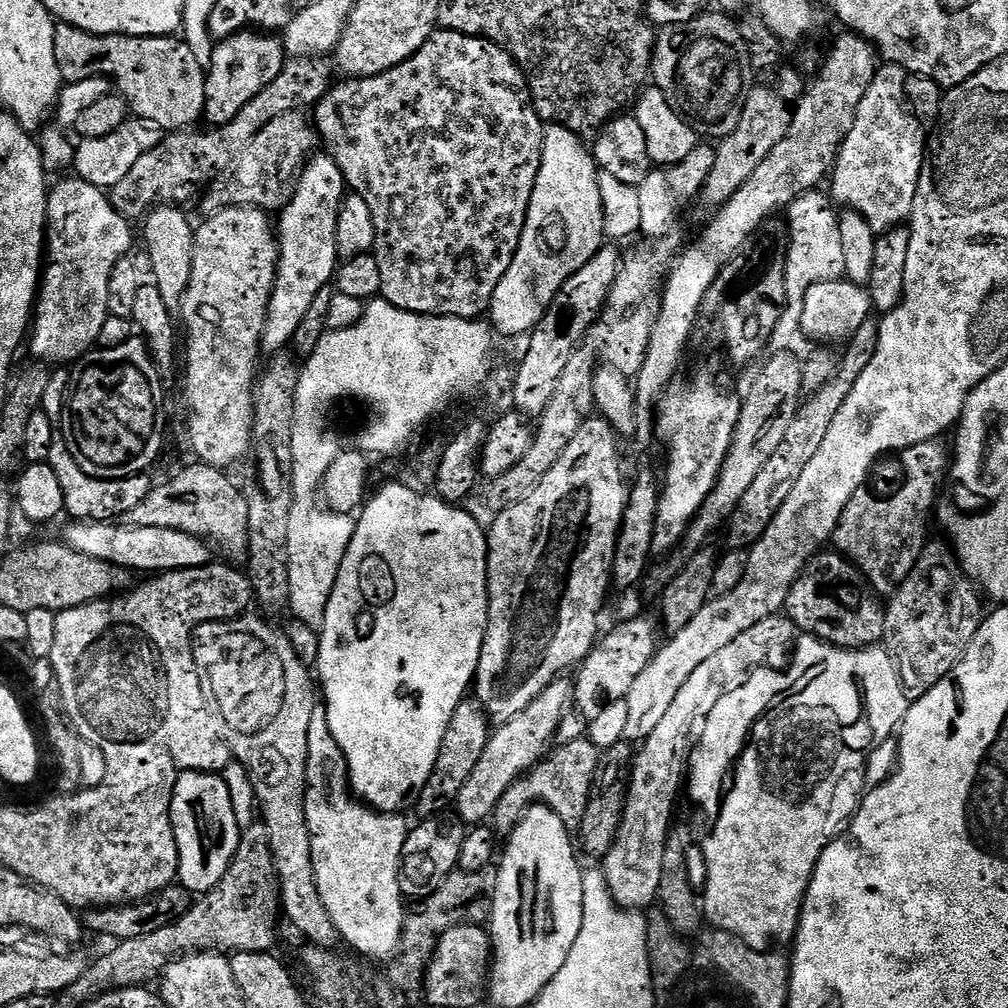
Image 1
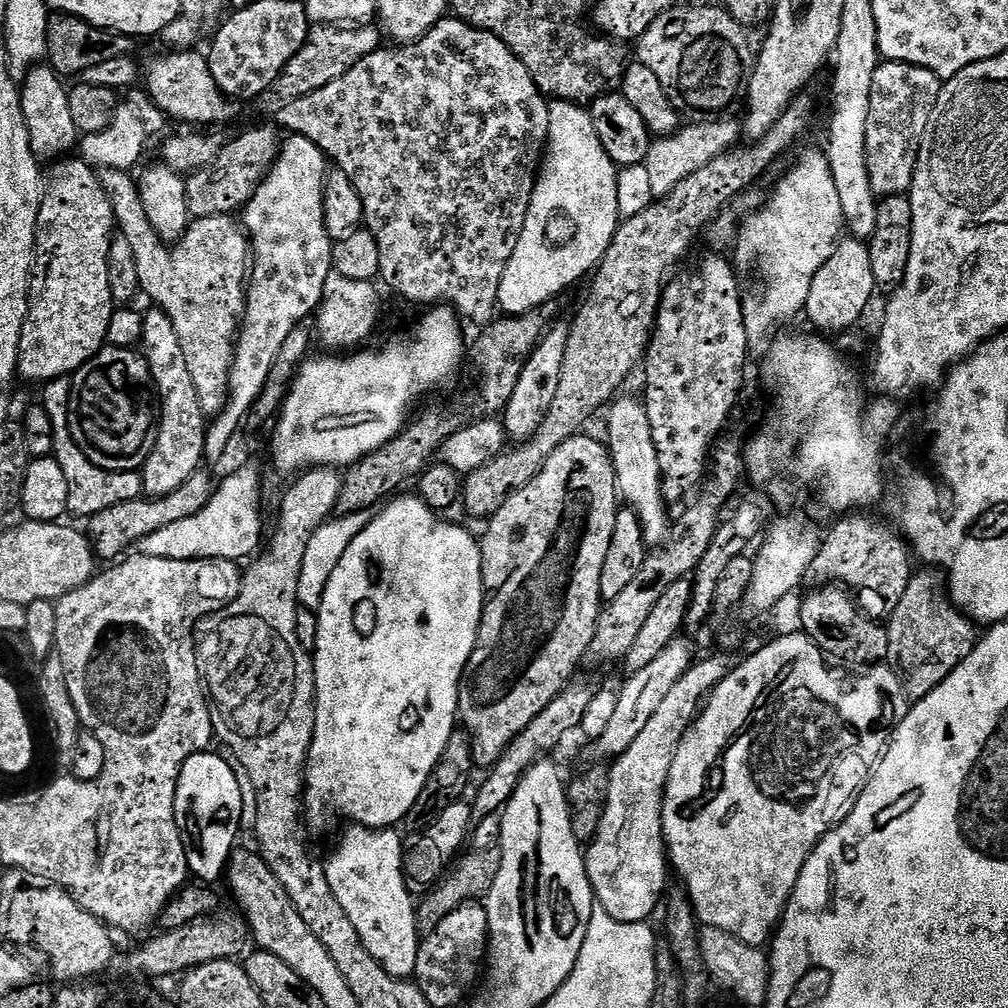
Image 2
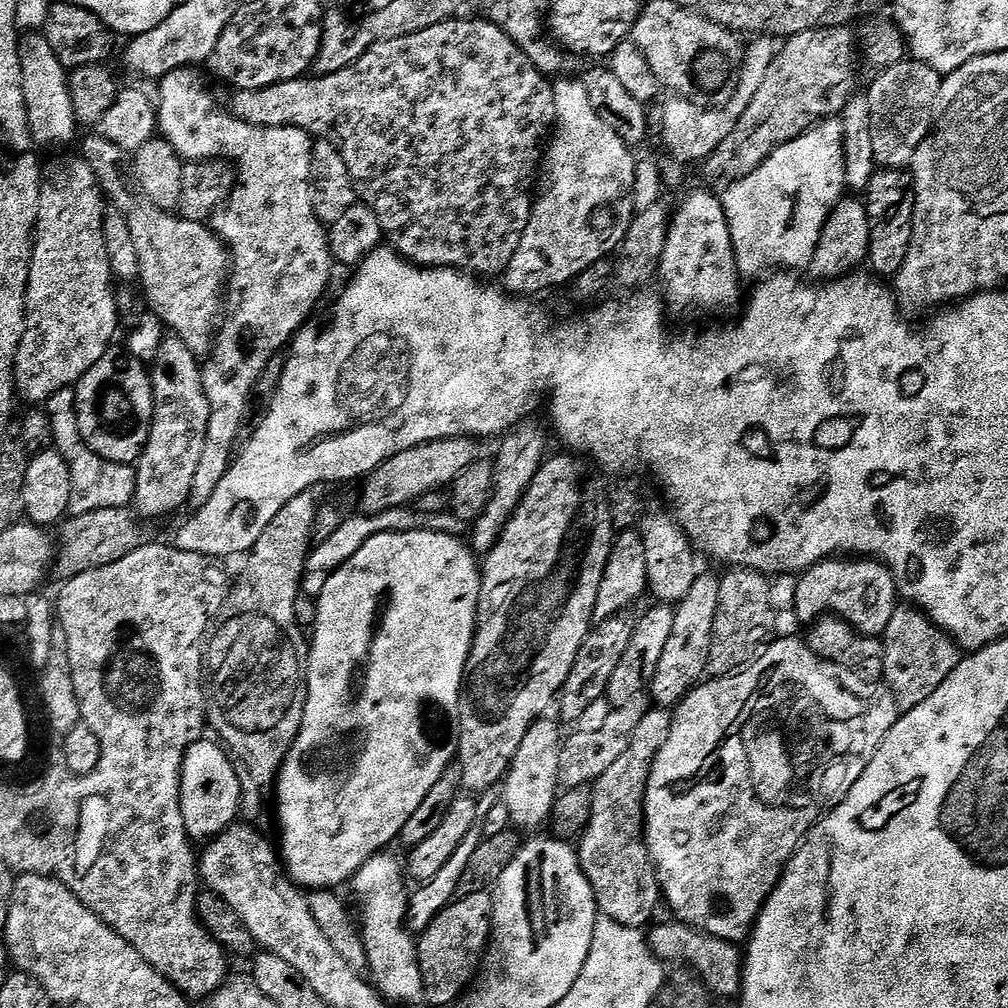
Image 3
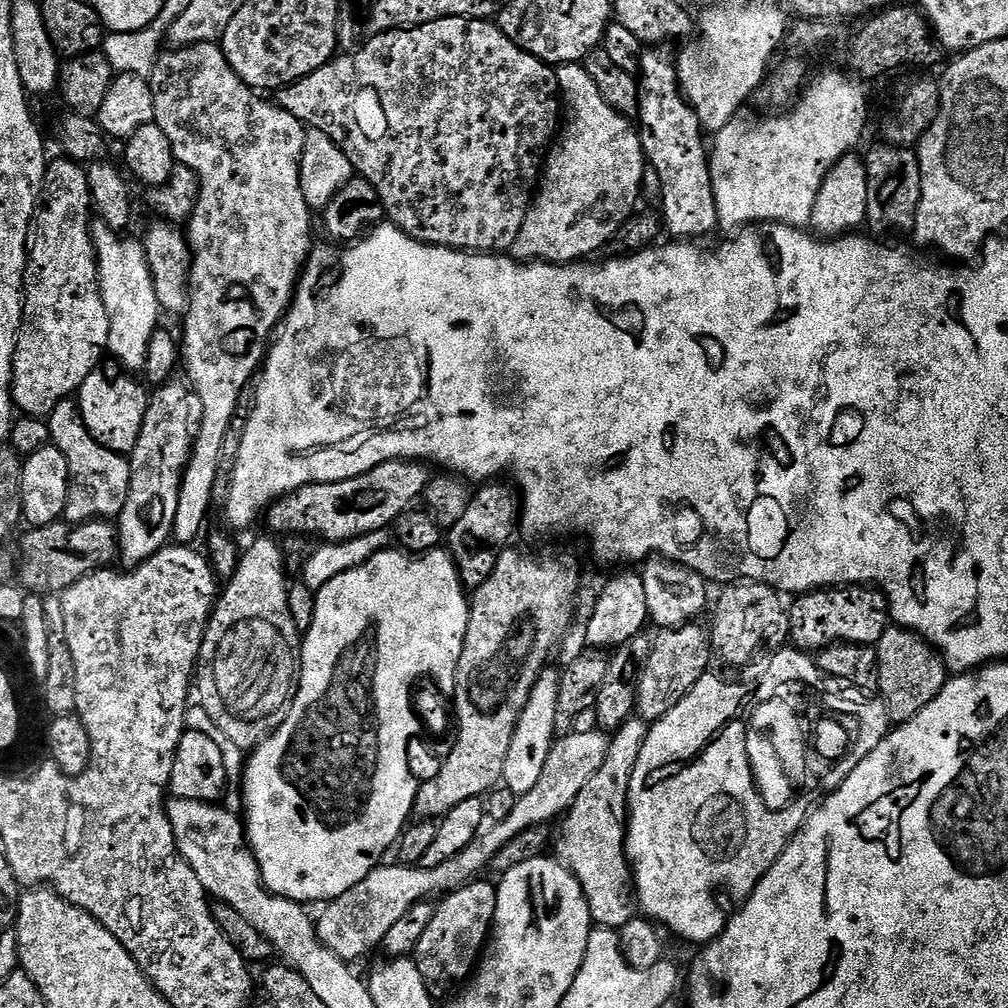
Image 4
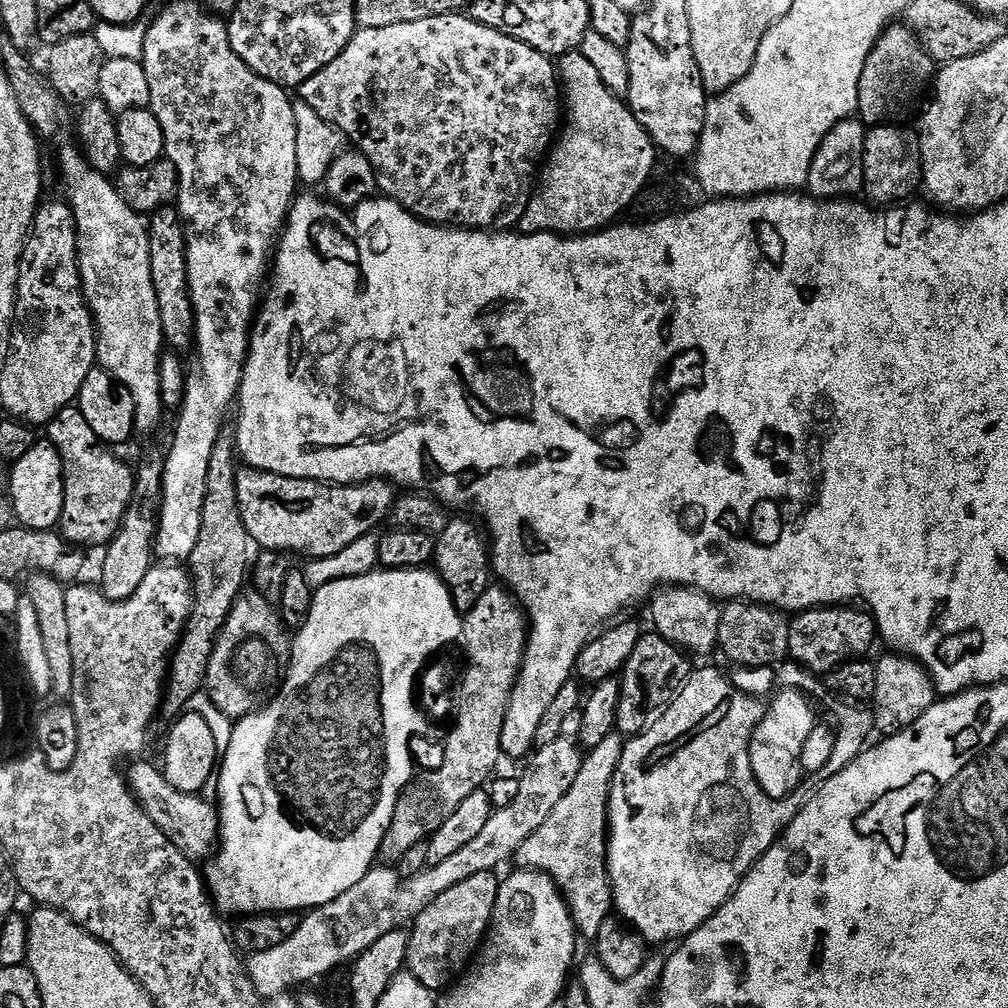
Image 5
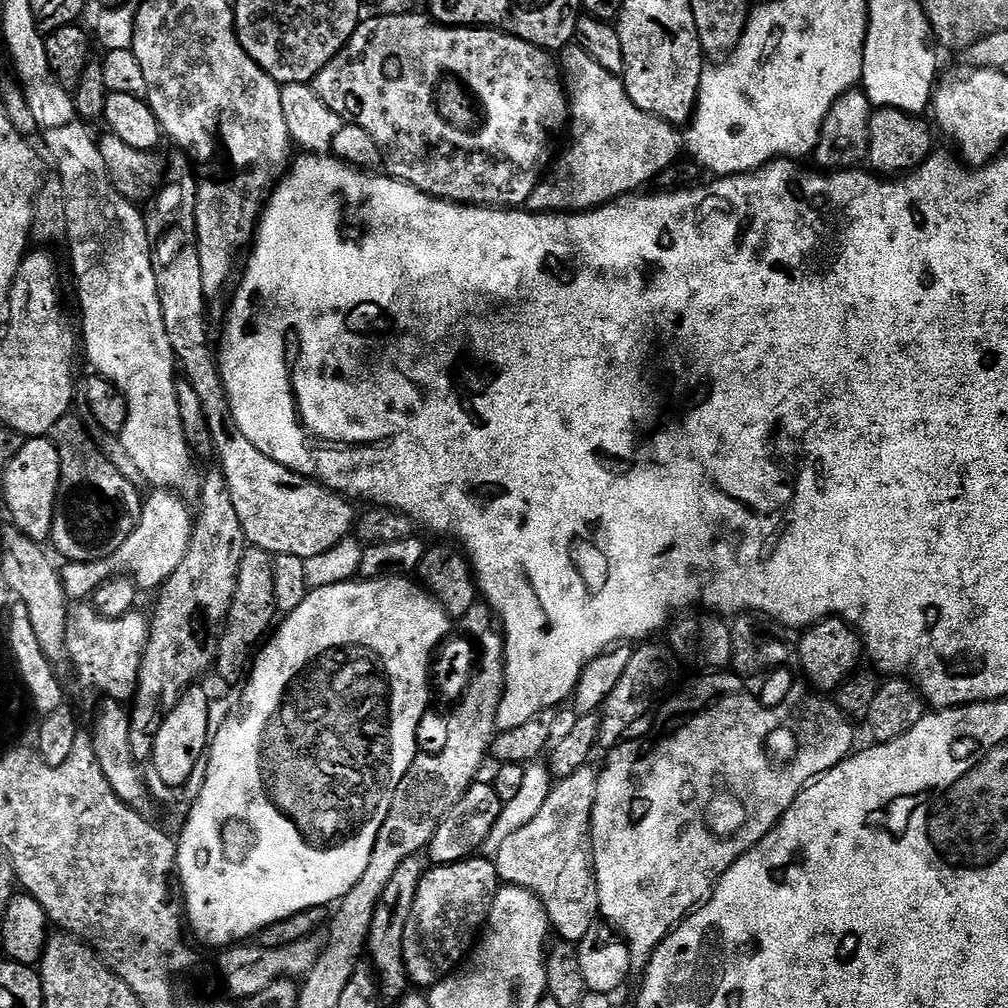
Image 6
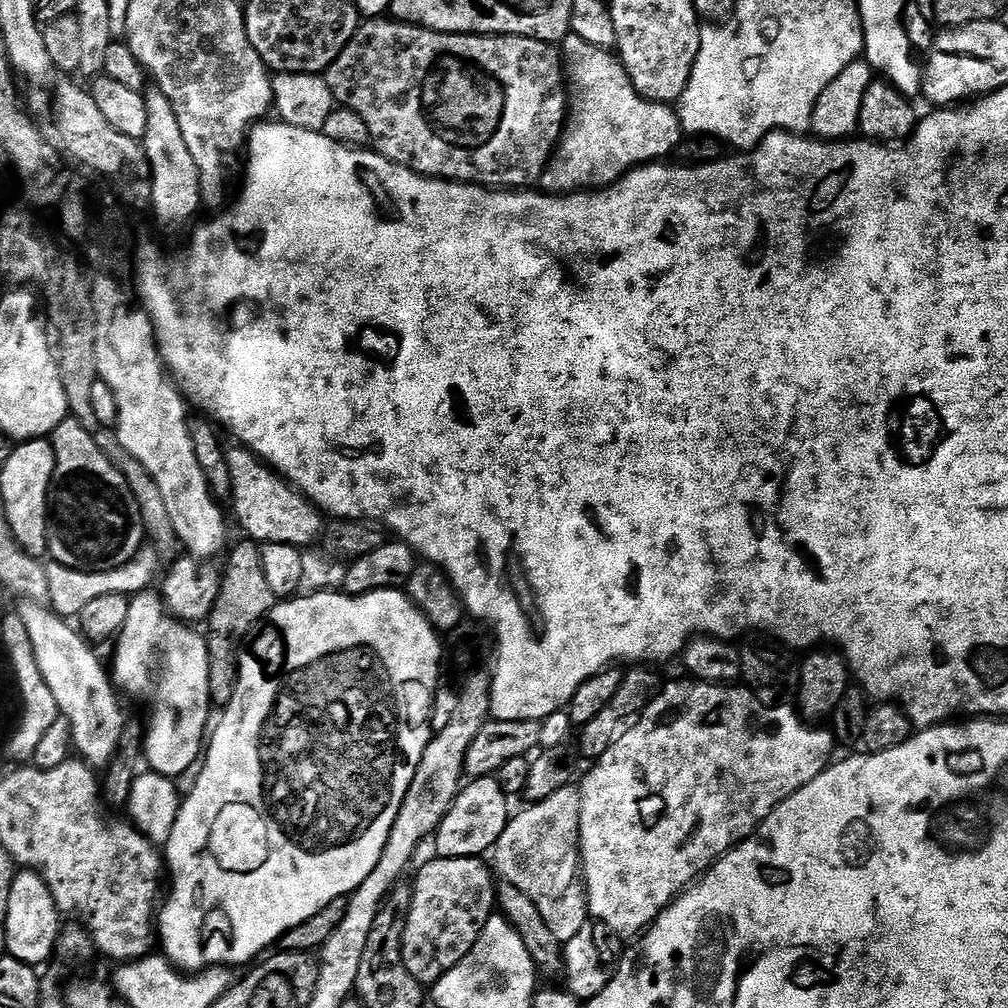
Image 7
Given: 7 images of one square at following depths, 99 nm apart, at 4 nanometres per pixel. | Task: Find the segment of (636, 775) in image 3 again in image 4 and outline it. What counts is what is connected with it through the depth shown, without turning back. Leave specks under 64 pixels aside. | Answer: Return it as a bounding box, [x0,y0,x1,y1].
[555,718,649,928]

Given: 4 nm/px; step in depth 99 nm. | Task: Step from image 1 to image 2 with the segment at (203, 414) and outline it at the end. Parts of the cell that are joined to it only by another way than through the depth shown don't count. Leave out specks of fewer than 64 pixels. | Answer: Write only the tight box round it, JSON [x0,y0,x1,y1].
[99,168,250,417]

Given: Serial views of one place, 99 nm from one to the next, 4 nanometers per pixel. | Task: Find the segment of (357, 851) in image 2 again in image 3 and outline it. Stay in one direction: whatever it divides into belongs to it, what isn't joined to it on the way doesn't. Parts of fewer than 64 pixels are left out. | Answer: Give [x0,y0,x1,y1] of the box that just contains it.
[350,855,424,1004]

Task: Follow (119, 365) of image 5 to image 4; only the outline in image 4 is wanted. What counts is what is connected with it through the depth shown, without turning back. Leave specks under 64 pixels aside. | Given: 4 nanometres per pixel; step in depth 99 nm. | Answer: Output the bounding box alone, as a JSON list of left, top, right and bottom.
[91,222,162,374]

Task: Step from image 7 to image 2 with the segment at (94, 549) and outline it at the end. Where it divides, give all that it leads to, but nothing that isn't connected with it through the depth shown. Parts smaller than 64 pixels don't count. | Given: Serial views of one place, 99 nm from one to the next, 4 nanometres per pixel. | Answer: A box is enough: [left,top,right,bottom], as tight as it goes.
[42,376,144,518]

